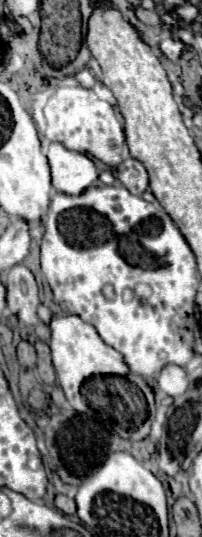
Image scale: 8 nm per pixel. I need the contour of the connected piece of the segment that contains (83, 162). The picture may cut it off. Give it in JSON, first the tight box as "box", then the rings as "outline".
{"box":[46,142,98,196],"outline":[[[60,142],[48,146],[46,152],[52,168],[52,186],[70,196],[80,196],[90,186],[98,186],[98,168],[94,162],[82,154],[64,148]]]}

